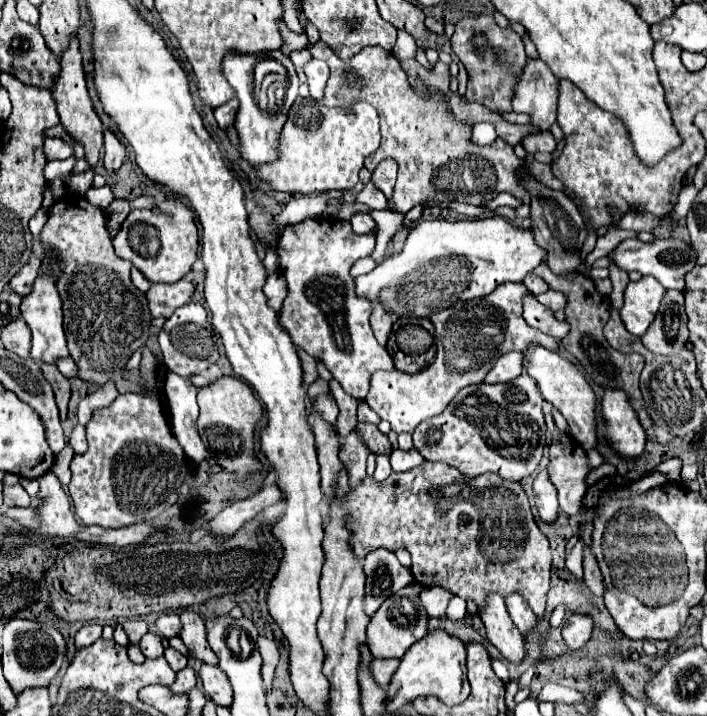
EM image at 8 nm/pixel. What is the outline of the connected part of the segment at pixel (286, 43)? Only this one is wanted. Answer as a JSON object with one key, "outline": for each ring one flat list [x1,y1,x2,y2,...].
{"outline":[[283,22,279,24,279,32,281,32,281,36,283,36,283,46,281,46,281,50,285,52,285,54,289,54,291,50,295,50,295,48,303,48,305,46,305,38,299,38,295,32,291,32]]}

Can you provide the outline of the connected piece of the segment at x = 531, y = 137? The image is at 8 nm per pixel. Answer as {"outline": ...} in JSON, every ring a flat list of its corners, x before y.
{"outline":[[535,132,535,134,527,134,523,140,521,140,523,148,529,152,529,154,537,154,537,152,553,152,557,148,557,142,553,140,551,132]]}

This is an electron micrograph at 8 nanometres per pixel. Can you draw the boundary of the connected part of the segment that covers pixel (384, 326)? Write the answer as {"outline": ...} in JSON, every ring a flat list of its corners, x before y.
{"outline":[[373,304,373,314,371,314,371,330,377,338,379,344,387,346,391,328,393,328,393,316,387,316,387,312,383,312,383,308,379,308,377,304]]}

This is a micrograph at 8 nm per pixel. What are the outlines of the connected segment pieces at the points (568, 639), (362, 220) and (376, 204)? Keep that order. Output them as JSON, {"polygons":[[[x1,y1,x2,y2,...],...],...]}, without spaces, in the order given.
{"polygons":[[[579,614,569,616,569,618,565,620,563,628,561,628,563,642,565,642,567,650,569,650,569,652,581,650,581,648,589,642,591,630,593,630,593,620,591,620,589,616,579,616]],[[357,212,351,216,351,226,353,226,355,234,367,234,373,230,375,220,367,212]],[[365,184,363,186,363,190,357,194,357,202,359,204,365,204,367,208,376,210,384,210,387,208,387,198,373,184]]]}

